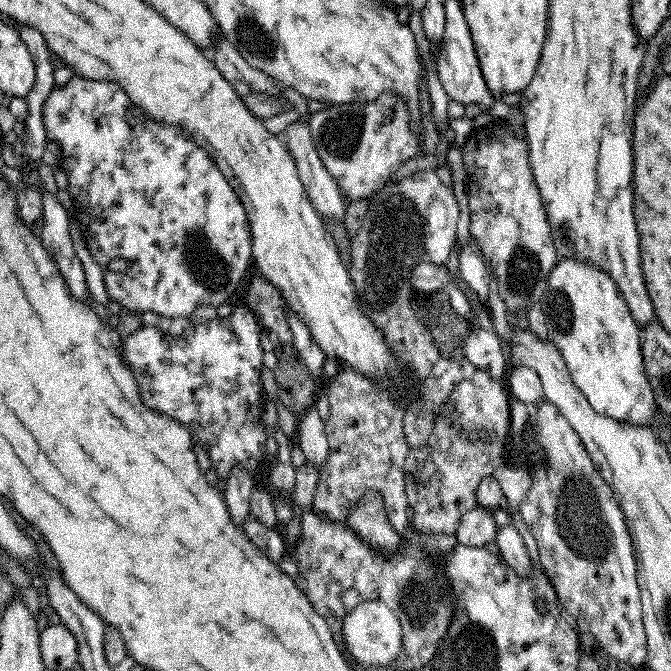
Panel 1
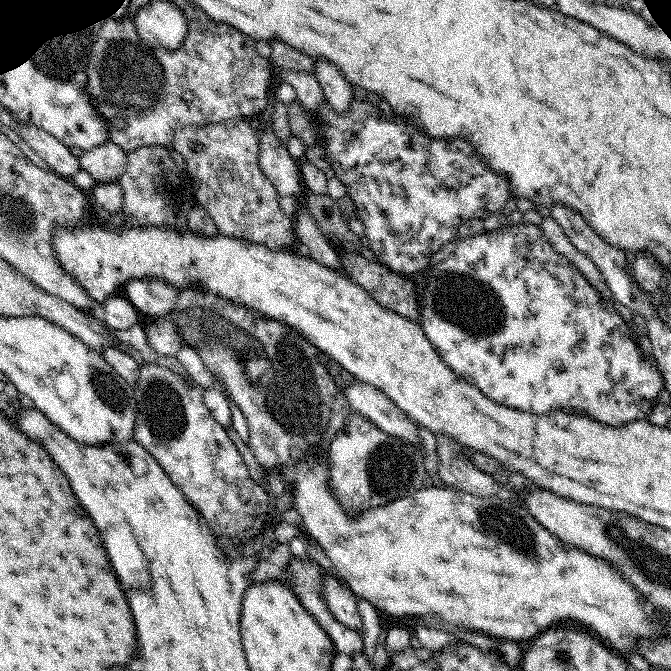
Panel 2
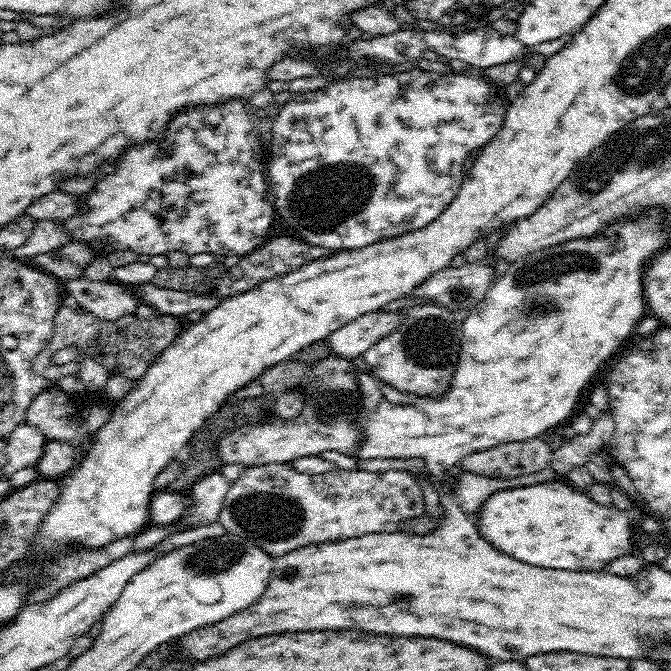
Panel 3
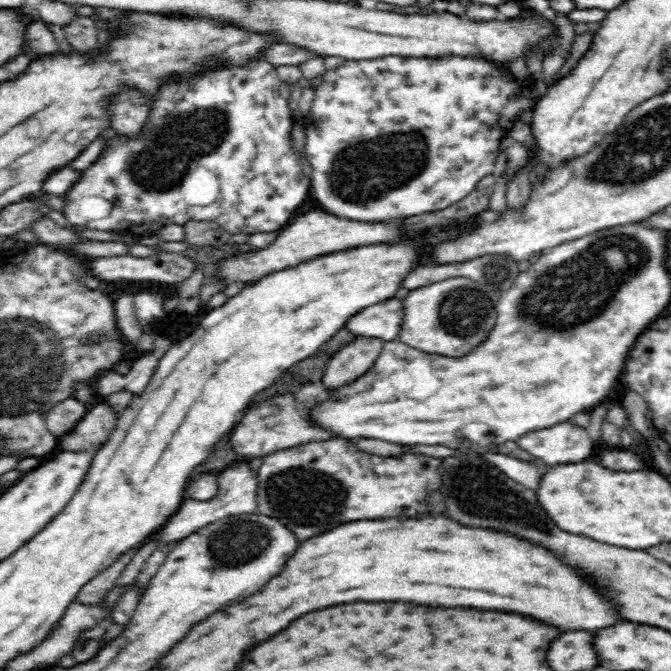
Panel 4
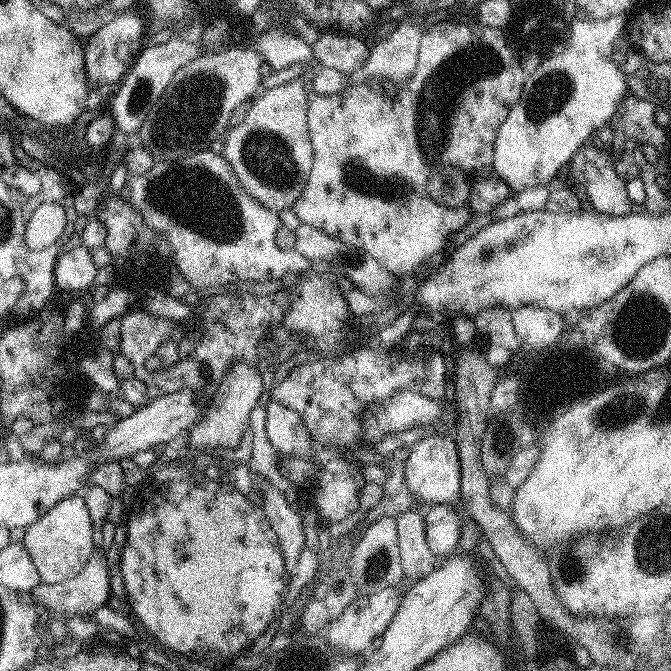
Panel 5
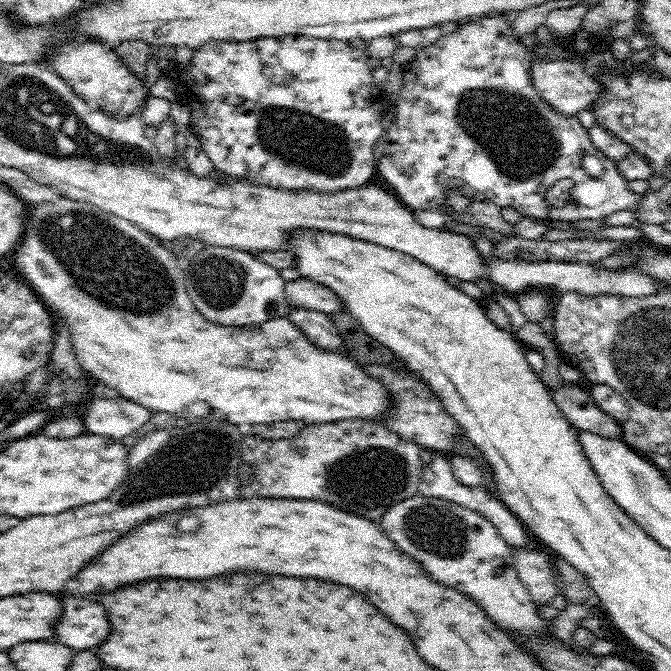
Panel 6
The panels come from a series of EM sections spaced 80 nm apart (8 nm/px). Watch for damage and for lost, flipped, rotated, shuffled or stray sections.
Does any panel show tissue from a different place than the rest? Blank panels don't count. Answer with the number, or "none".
5

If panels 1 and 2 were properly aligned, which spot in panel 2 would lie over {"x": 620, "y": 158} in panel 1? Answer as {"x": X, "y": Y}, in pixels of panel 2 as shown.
{"x": 123, "y": 564}

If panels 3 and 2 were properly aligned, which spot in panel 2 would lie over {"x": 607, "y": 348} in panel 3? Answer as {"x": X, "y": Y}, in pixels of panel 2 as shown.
{"x": 472, "y": 620}

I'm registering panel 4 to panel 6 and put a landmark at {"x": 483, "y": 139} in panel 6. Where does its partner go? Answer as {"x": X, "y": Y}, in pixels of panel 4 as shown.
{"x": 200, "y": 154}

